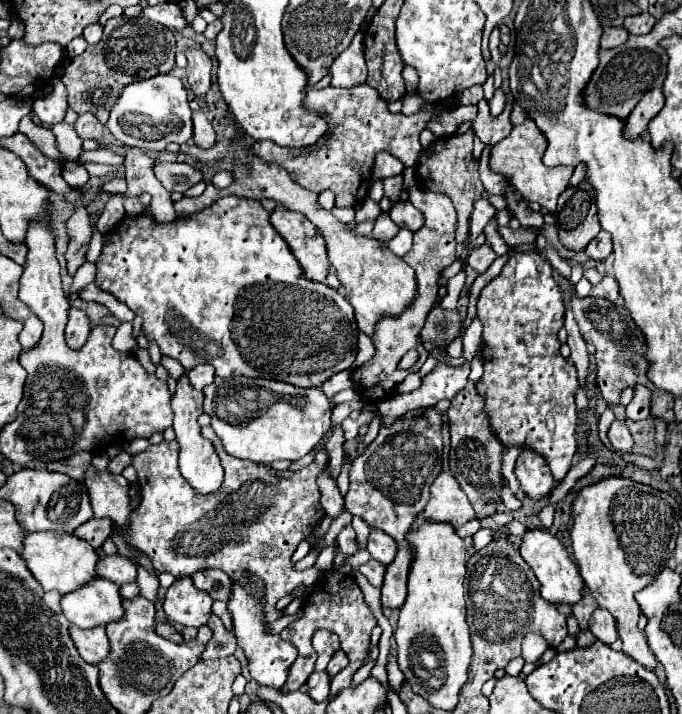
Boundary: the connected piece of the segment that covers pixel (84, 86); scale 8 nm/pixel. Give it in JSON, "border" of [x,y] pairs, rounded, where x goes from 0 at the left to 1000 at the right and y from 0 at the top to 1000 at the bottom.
{"border":[[[210,22],[201,25],[163,25],[154,34],[145,62],[130,64],[122,76],[110,78],[89,112],[98,123],[98,146],[113,160],[133,157],[148,174],[157,171],[163,148],[172,143],[177,126],[201,112],[216,112],[230,104],[245,104],[257,92],[257,48]]]}

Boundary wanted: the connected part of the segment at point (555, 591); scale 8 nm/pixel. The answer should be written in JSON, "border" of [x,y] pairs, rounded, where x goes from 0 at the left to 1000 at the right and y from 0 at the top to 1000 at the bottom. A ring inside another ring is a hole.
{"border":[[[773,742],[767,748],[767,762],[761,768],[764,782],[779,793],[779,798],[784,801],[787,812],[790,812],[790,829],[799,840],[811,843],[811,846],[843,846],[852,840],[852,826],[855,826],[855,812],[849,807],[846,793],[837,787],[826,759],[805,748],[802,742]]]}

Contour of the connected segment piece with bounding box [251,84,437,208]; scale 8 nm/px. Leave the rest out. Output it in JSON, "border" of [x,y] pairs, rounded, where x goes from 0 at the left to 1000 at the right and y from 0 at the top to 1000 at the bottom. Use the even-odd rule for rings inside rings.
{"border":[[[538,118],[515,123],[459,123],[450,129],[450,151],[462,151],[465,157],[479,162],[479,171],[485,174],[485,185],[468,202],[450,207],[412,207],[403,199],[386,196],[374,199],[368,210],[383,224],[418,235],[427,244],[427,249],[444,263],[456,269],[491,269],[494,291],[515,291],[532,283],[544,258],[544,232],[553,213],[567,210],[576,218],[582,218],[591,227],[591,232],[609,232],[620,207],[614,199],[614,188],[617,182],[623,182],[626,171],[635,165],[635,157],[641,154],[638,146],[623,143],[617,154],[606,162],[573,160],[567,154],[567,143],[562,143],[550,123]]]}

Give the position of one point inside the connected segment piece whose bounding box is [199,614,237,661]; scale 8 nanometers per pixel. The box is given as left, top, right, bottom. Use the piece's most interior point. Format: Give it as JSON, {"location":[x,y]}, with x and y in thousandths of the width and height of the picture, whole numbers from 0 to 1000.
{"location":[327,901]}

